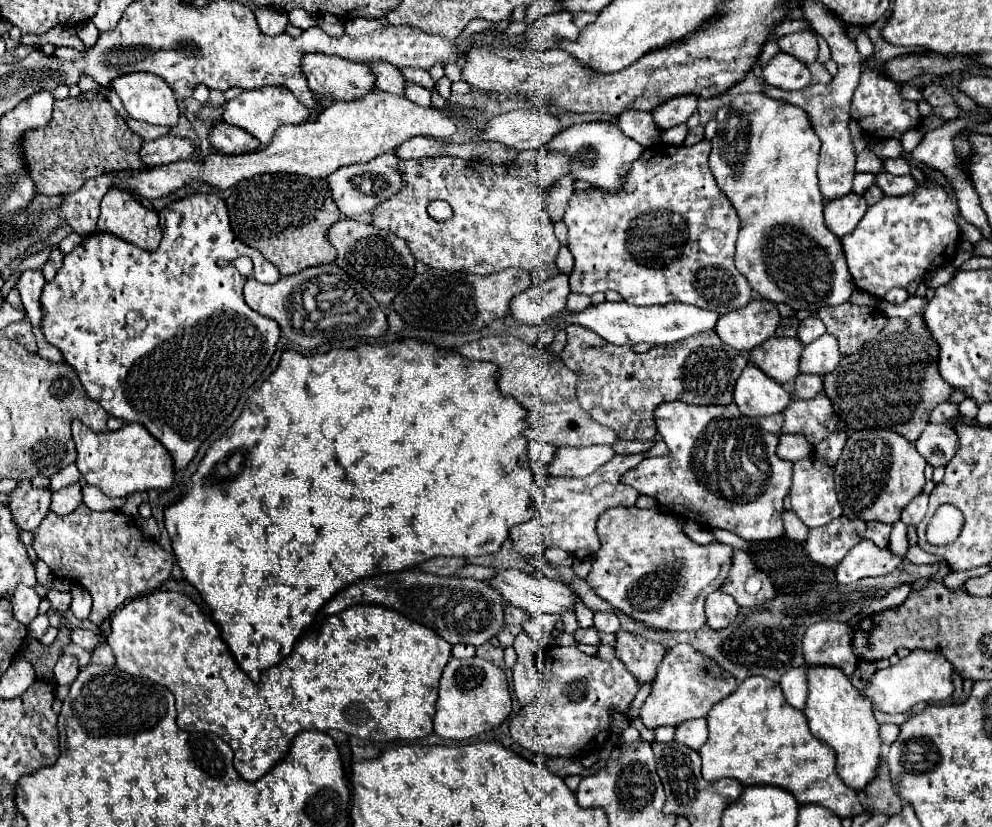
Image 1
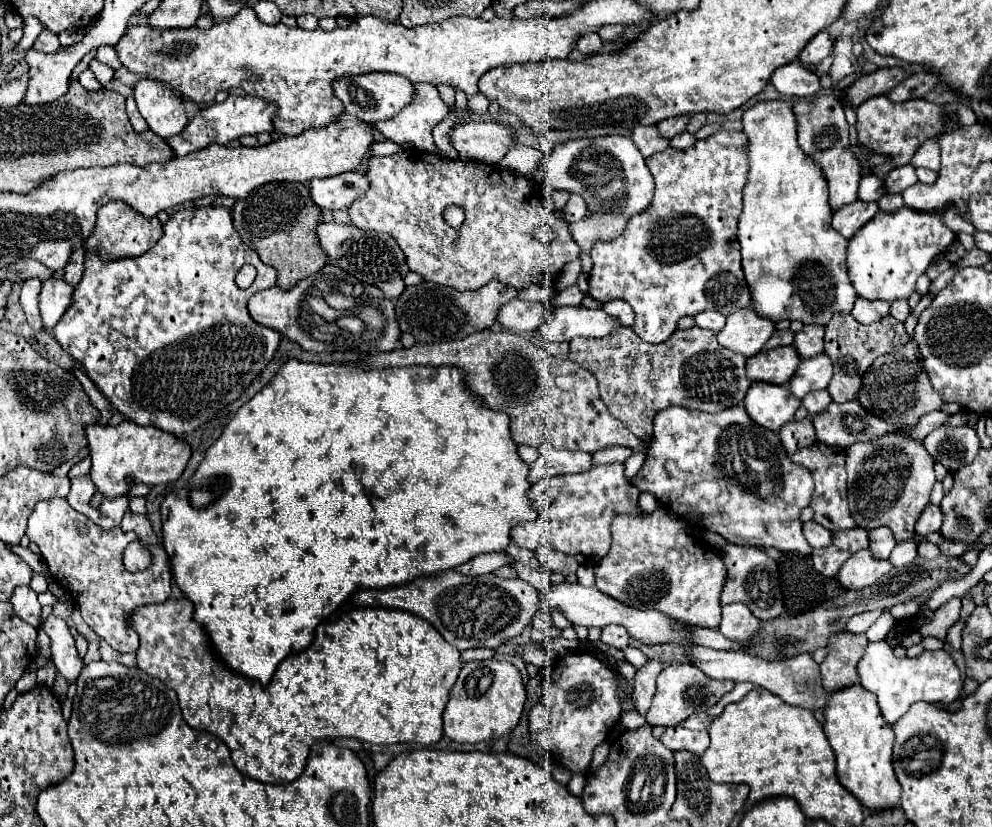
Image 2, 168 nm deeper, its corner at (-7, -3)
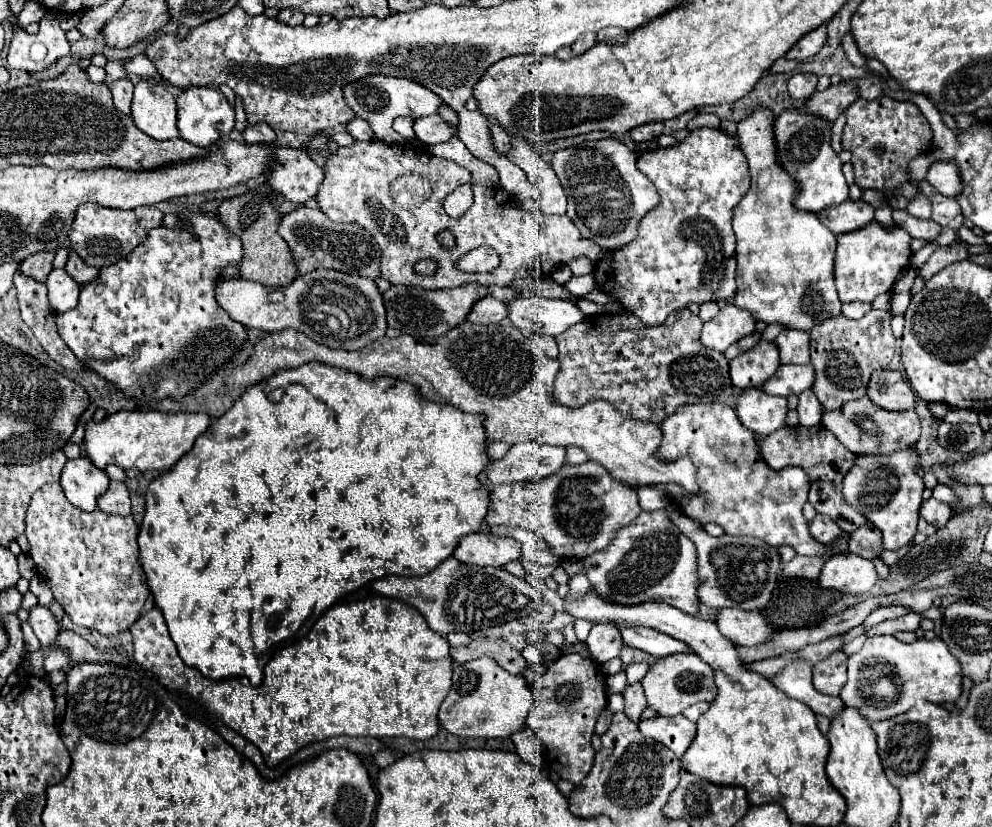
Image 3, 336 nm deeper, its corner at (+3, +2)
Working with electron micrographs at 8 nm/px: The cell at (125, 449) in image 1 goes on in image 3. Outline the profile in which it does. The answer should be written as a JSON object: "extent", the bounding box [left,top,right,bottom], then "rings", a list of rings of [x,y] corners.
{"extent":[85,411,211,469],"rings":[[[117,411],[101,423],[89,423],[85,431],[85,455],[99,467],[115,463],[123,469],[171,469],[195,443],[195,437],[205,433],[211,423],[207,413],[161,413],[161,411]]]}

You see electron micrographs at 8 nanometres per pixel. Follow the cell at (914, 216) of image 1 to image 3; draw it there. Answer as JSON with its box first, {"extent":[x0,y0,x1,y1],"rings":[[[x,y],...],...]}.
{"extent":[835,221,911,303],"rings":[[[871,221],[865,229],[857,233],[837,235],[837,255],[835,255],[835,287],[843,303],[867,301],[871,303],[877,295],[889,293],[897,277],[909,267],[911,259],[911,237],[901,229],[883,229],[877,221]]]}

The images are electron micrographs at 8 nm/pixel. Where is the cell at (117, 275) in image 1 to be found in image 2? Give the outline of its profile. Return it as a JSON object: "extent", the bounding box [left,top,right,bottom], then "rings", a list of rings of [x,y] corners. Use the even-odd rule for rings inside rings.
{"extent":[53,206,281,438],"rings":[[[199,206],[199,208],[185,208],[179,210],[175,214],[169,216],[167,224],[163,226],[163,238],[153,246],[153,250],[147,250],[143,256],[137,258],[119,258],[119,260],[101,260],[95,250],[85,252],[85,272],[83,278],[79,282],[79,286],[75,286],[73,290],[73,300],[69,310],[63,314],[61,322],[53,328],[55,340],[61,344],[61,348],[83,366],[85,374],[93,380],[93,384],[99,388],[99,392],[111,402],[111,406],[115,410],[119,410],[127,420],[133,420],[135,424],[143,424],[143,426],[155,426],[159,430],[165,430],[177,438],[187,438],[191,432],[195,432],[197,428],[201,428],[203,424],[207,424],[209,420],[213,420],[225,406],[233,404],[247,388],[249,384],[261,374],[261,370],[271,362],[273,354],[279,348],[281,342],[281,334],[277,330],[271,330],[267,326],[257,324],[249,310],[247,310],[247,300],[251,294],[263,290],[263,288],[271,288],[277,284],[277,270],[273,266],[267,266],[261,262],[261,258],[255,254],[255,250],[251,250],[249,246],[245,246],[239,238],[239,234],[233,228],[233,218],[231,218],[231,210],[229,208],[215,208],[215,206]],[[243,264],[251,264],[257,268],[257,278],[249,288],[239,288],[235,284],[235,274],[241,270]]]}

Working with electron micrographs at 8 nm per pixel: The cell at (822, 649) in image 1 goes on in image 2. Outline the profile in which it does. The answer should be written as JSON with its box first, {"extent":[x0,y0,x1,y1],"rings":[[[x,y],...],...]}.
{"extent":[821,630,867,692],"rings":[[[847,630],[831,634],[827,642],[827,656],[821,664],[821,682],[827,692],[851,684],[859,684],[857,664],[867,648],[865,634],[851,634]]]}

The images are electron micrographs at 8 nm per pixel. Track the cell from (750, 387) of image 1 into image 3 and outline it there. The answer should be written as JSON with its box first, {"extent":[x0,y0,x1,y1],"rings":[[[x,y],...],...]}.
{"extent":[737,389,787,437],"rings":[[[747,389],[737,399],[739,421],[757,437],[775,433],[787,425],[787,399],[765,395],[763,389]]]}

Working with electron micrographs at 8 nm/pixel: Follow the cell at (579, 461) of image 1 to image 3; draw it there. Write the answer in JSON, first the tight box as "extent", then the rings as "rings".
{"extent":[487,443,565,485],"rings":[[[517,443],[503,459],[495,459],[487,465],[487,477],[491,485],[515,483],[515,481],[539,481],[553,475],[565,465],[565,449],[543,443]]]}

